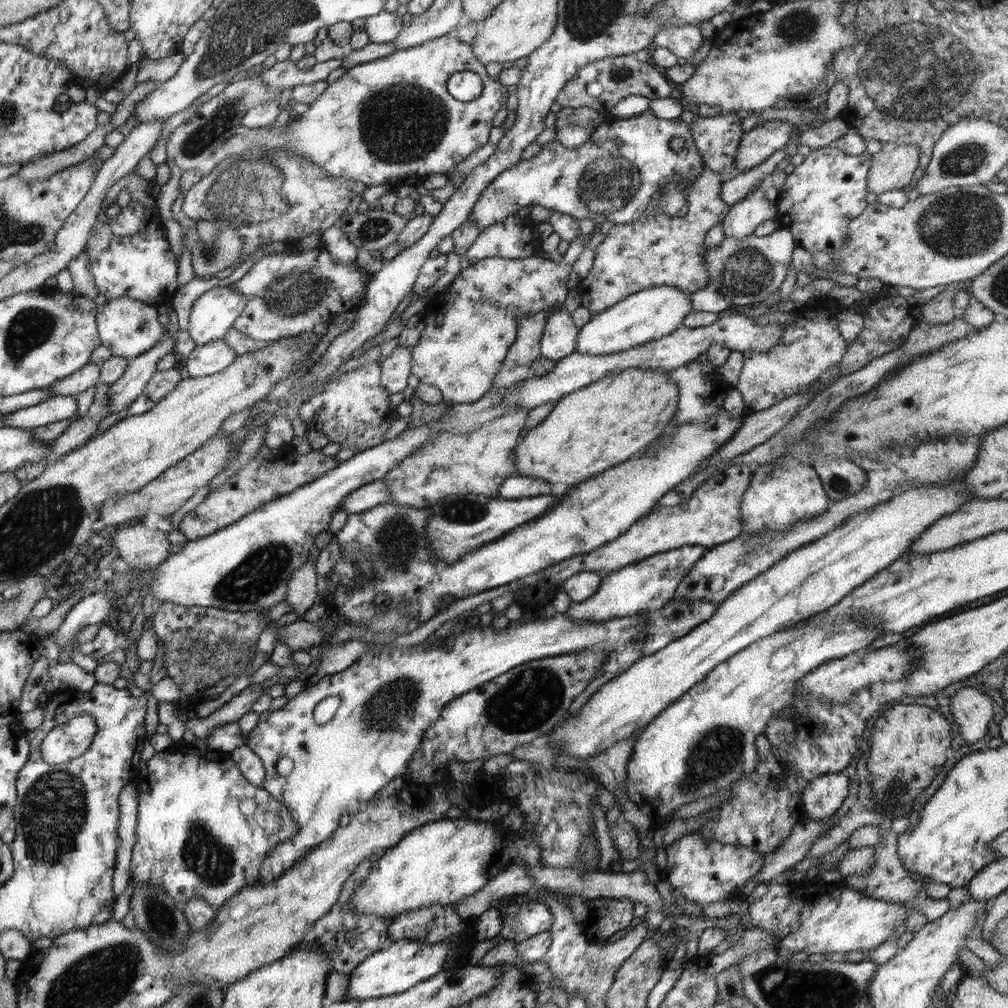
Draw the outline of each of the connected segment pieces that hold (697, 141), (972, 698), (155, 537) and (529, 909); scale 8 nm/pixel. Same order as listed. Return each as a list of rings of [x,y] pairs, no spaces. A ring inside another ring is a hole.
[[[723,113],[713,118],[694,115],[694,122],[689,126],[694,146],[705,166],[718,172],[724,180],[740,174],[736,169],[734,153],[738,152],[742,136],[746,134],[742,121],[739,113]]]
[[[962,688],[950,702],[950,710],[968,744],[978,742],[989,731],[989,724],[997,715],[995,702],[976,688]]]
[[[142,521],[134,523],[134,525],[118,528],[112,536],[113,548],[119,552],[119,557],[130,566],[141,571],[150,571],[156,568],[161,562],[168,558],[168,548],[171,542],[168,540],[167,534],[159,529],[149,529],[142,524]]]
[[[512,895],[499,902],[502,924],[498,935],[501,938],[519,943],[551,930],[554,915],[550,907],[525,895]]]

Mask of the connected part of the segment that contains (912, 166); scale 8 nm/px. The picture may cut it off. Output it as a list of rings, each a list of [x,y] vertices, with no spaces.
[[[896,142],[882,144],[882,149],[872,155],[870,169],[867,175],[867,189],[876,195],[890,190],[907,190],[914,180],[914,172],[918,169],[920,149],[914,145]]]

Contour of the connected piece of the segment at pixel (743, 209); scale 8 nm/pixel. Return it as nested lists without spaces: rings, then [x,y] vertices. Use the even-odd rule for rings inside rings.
[[[766,184],[758,186],[753,193],[748,194],[739,203],[733,204],[728,214],[721,222],[724,236],[726,238],[736,238],[742,240],[746,236],[753,234],[758,224],[764,220],[776,220],[777,206],[768,201],[764,195]]]

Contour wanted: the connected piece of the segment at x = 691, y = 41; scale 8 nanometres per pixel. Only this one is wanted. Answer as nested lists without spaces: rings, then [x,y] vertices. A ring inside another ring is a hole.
[[[670,25],[662,27],[653,38],[656,47],[666,47],[670,49],[677,58],[686,58],[688,63],[695,54],[696,50],[706,39],[700,33],[696,25]]]

